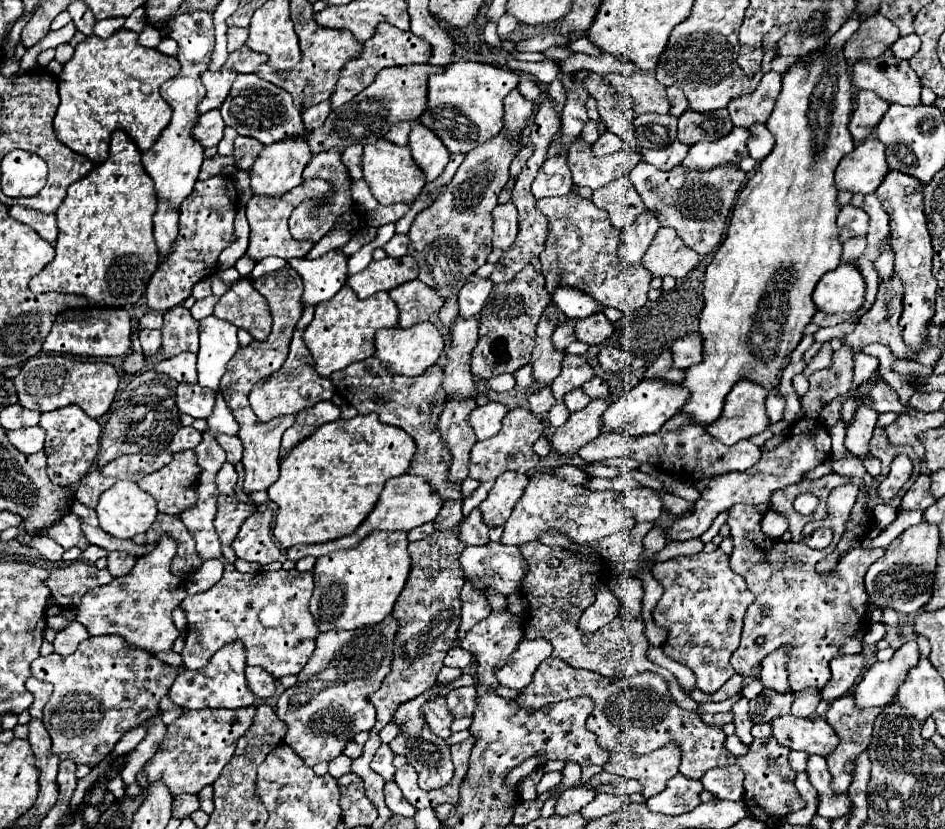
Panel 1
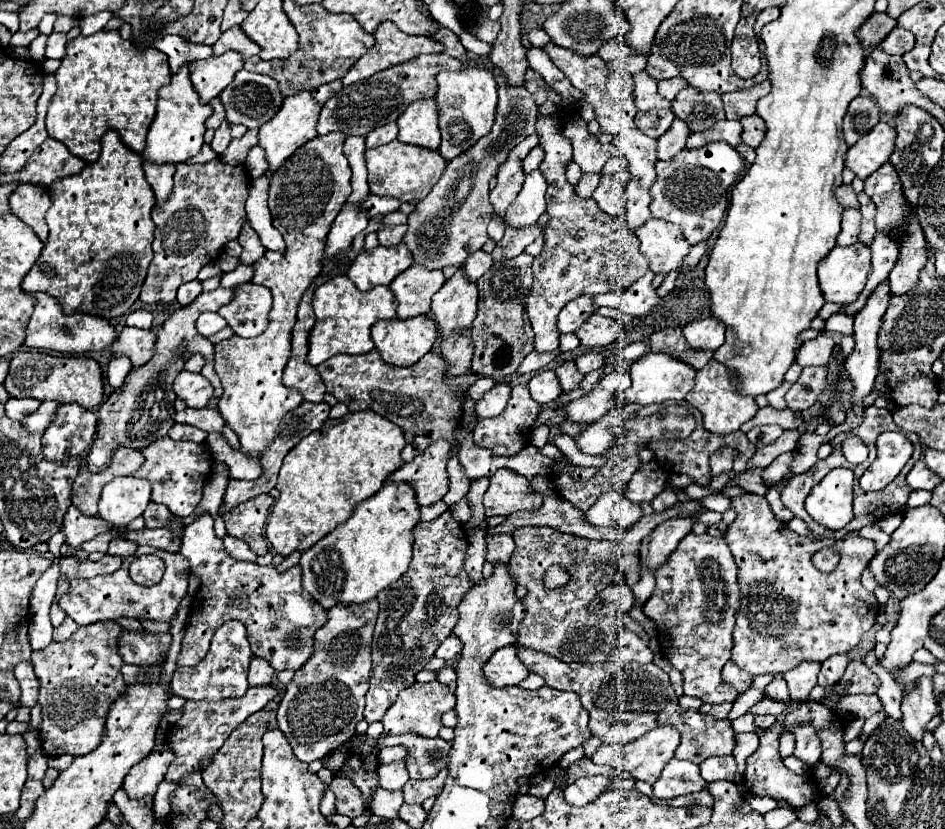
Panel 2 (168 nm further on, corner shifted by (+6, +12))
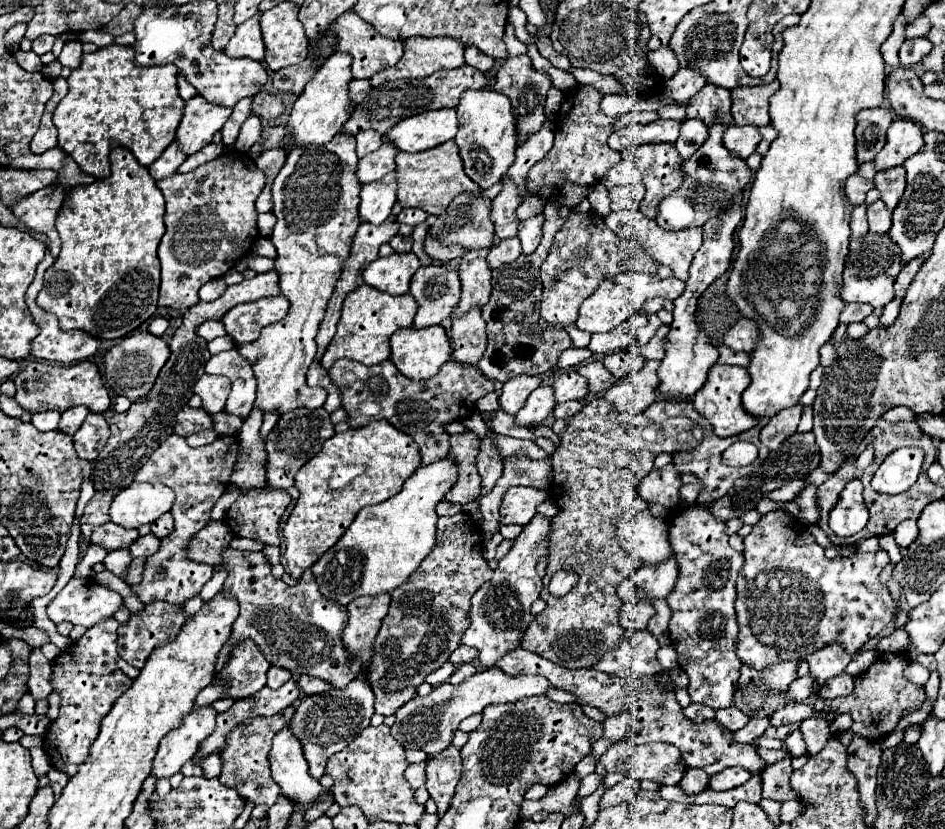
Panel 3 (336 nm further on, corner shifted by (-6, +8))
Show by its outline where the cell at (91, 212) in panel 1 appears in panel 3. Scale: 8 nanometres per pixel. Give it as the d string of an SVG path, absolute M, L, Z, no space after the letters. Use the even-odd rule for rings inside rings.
M125 148L111 150L111 176L93 184L75 186L65 196L57 214L57 232L61 236L61 254L45 272L45 286L37 296L43 310L57 314L61 330L83 330L101 340L115 340L131 334L157 310L159 294L159 258L157 246L165 234L165 200L149 170Z

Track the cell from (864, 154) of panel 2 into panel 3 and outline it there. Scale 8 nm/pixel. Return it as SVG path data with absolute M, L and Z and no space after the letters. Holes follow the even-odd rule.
M899 118L887 130L887 144L873 160L875 170L889 170L897 164L903 164L909 156L917 154L923 146L923 130L915 122Z

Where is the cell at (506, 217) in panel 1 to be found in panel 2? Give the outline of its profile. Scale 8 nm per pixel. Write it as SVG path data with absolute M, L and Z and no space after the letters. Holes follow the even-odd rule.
M531 134L527 136L525 140L519 142L517 148L513 148L507 156L507 160L503 162L503 166L499 168L497 172L497 186L491 190L491 204L495 208L497 214L505 214L505 210L509 208L509 204L517 198L521 186L523 186L523 180L525 180L525 174L523 174L523 168L521 168L521 162L523 158L539 144L539 138L537 134Z

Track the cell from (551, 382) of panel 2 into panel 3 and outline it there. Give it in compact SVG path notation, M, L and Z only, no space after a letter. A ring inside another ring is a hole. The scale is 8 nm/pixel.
M575 370L563 372L561 376L557 376L555 382L553 382L553 390L555 390L555 400L557 402L579 400L579 398L585 398L589 394L587 380L581 374L577 374Z

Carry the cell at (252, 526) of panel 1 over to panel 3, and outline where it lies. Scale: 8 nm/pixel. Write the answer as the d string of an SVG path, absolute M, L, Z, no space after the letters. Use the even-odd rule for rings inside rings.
M257 488L247 492L245 496L241 496L239 500L233 502L233 506L227 510L225 514L225 524L233 530L235 536L241 538L251 538L257 540L261 544L269 544L269 546L279 546L279 520L285 512L285 508L289 506L291 496L285 490L269 490L269 488Z

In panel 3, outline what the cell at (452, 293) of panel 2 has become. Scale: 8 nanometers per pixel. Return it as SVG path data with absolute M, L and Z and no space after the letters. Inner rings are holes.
M469 250L461 258L461 298L451 312L451 318L459 318L473 308L483 308L491 294L491 268L485 262L489 250Z

